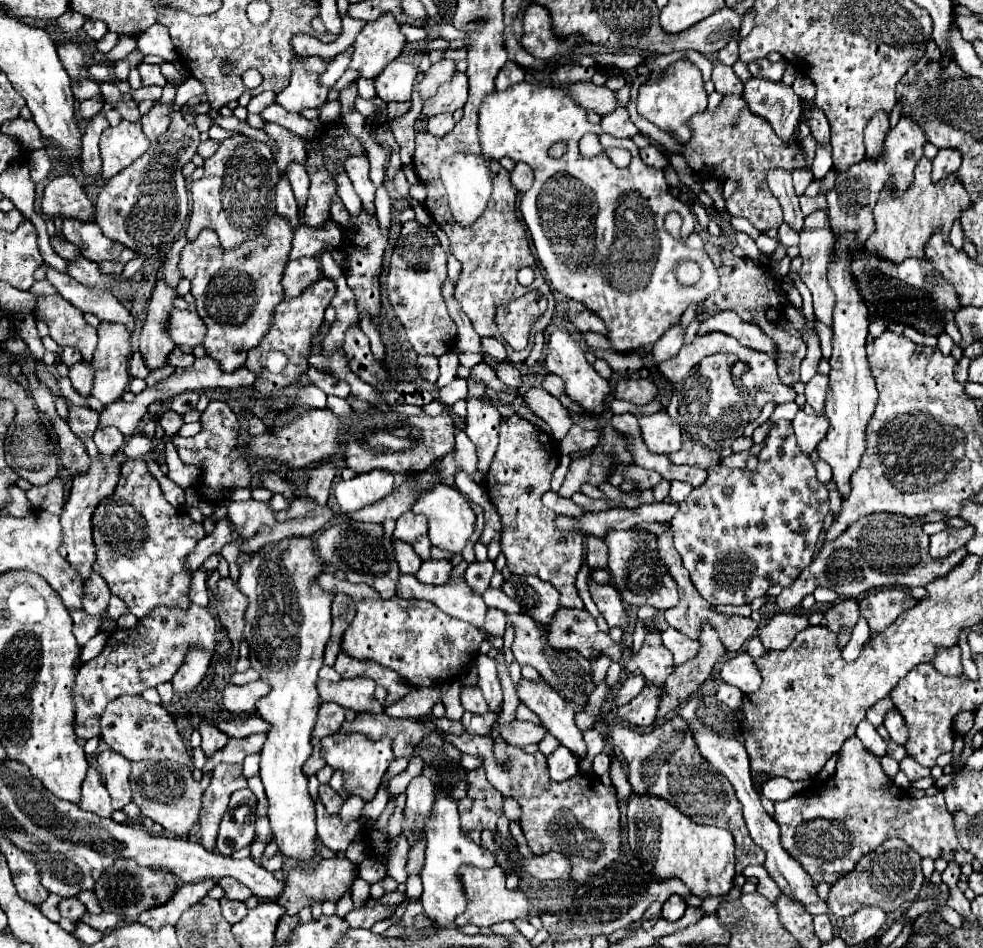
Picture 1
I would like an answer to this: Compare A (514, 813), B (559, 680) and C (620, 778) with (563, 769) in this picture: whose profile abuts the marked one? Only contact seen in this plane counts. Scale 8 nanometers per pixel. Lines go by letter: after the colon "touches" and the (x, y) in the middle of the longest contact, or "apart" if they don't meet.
A: apart
B: apart
C: apart

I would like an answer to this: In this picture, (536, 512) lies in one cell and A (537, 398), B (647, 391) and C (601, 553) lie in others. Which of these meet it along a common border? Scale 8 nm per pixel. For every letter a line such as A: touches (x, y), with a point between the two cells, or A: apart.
A: touches (552, 437)
B: apart
C: touches (584, 551)

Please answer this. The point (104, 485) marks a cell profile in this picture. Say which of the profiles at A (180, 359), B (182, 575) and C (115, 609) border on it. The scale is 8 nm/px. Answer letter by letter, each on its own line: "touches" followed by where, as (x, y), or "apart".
A: apart
B: touches (95, 510)
C: apart

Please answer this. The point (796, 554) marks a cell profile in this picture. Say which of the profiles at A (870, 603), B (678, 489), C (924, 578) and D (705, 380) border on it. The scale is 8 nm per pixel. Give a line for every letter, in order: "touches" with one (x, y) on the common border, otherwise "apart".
A: apart
B: touches (686, 497)
C: touches (803, 569)
D: touches (713, 465)

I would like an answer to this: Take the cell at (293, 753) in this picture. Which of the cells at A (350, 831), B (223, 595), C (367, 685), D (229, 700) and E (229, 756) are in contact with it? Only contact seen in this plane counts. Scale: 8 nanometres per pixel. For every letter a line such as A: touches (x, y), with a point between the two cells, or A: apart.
A: touches (316, 822)
B: touches (245, 610)
C: touches (317, 691)
D: touches (264, 695)
E: touches (264, 743)

